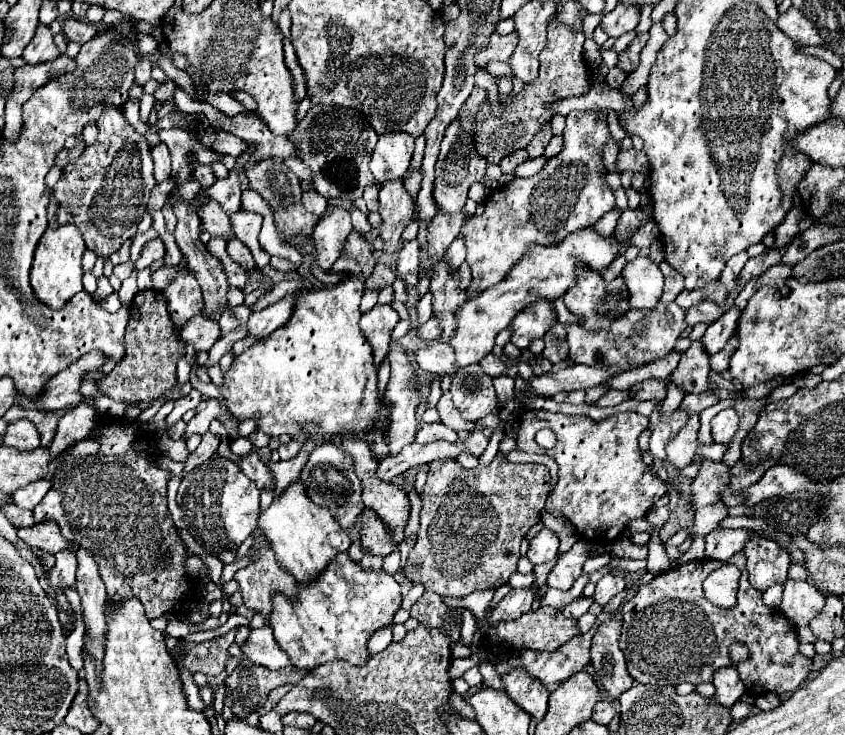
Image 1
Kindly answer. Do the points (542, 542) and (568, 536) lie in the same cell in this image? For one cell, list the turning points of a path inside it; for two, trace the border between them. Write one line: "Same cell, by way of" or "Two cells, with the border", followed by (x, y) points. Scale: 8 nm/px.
Two cells, with the border (542, 526), (546, 527), (547, 529), (550, 529), (550, 531), (553, 531), (560, 541), (559, 553), (557, 557)

